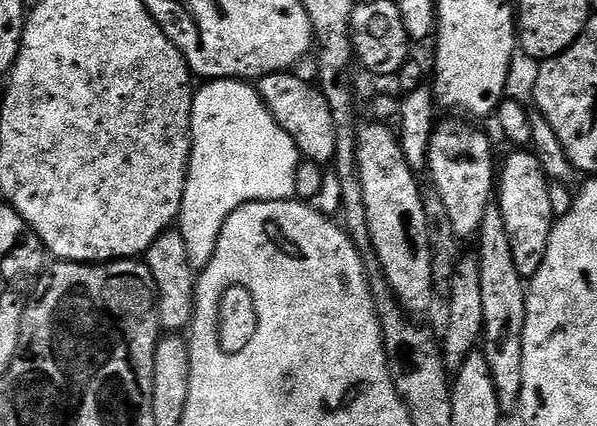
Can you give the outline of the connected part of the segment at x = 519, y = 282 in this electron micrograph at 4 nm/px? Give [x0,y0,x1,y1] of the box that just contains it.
[479,203,526,410]

